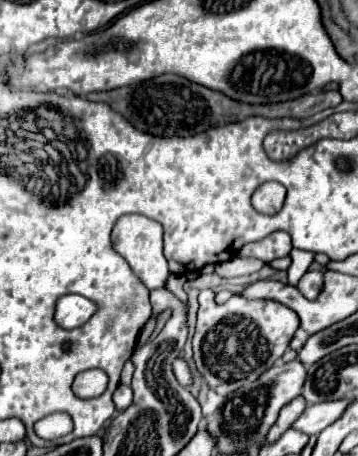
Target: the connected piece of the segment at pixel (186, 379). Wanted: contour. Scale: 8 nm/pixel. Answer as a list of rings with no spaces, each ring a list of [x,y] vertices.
[[[176,359],[176,361],[172,363],[172,369],[174,369],[174,375],[176,375],[176,379],[180,381],[180,385],[188,387],[188,385],[192,383],[190,369],[188,369],[188,365],[186,365],[186,361],[184,361],[184,359]]]

